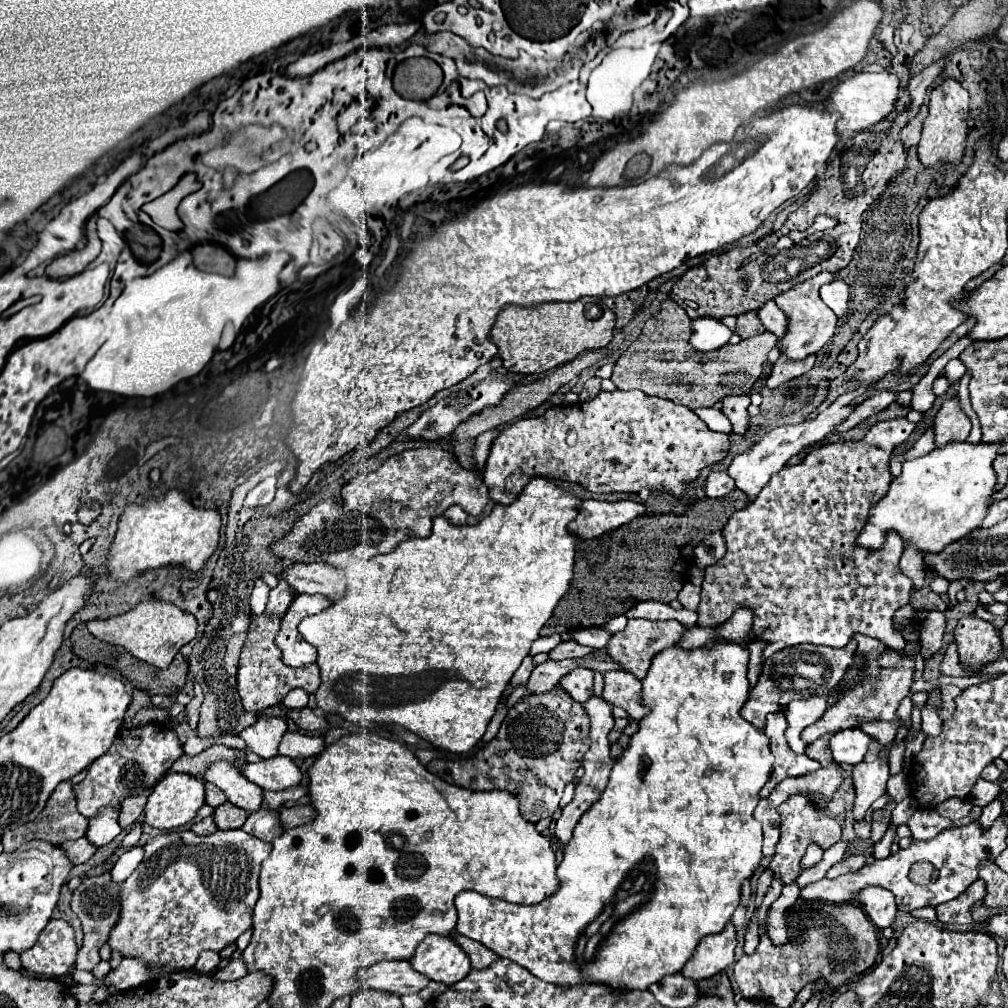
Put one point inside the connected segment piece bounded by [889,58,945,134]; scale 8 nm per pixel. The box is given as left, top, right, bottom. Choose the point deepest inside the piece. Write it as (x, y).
(920, 82)

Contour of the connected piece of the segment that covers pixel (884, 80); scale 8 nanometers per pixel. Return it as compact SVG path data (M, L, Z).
M861 72L855 74L847 80L843 80L833 92L831 98L827 100L825 108L829 112L839 112L841 118L837 122L837 132L861 132L867 130L869 126L881 122L885 116L889 116L895 110L899 98L899 78L889 72L879 72L879 74L869 74Z

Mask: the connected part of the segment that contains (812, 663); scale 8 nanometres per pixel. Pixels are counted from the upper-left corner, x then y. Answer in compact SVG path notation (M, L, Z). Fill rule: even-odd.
M851 640L845 648L801 644L801 646L775 652L771 658L765 660L759 682L751 690L745 706L741 708L741 716L753 726L763 730L767 714L783 712L791 700L801 700L801 698L811 698L811 696L829 696L831 688L839 684L847 668L853 664L855 650L857 650L857 642Z

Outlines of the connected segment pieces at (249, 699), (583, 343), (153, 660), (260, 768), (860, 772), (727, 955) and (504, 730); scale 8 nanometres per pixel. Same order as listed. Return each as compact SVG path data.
M265 612L251 620L249 636L243 644L241 658L239 658L239 672L237 672L237 682L239 682L237 690L241 696L243 708L247 712L263 712L265 708L279 704L283 696L293 688L301 687L308 694L313 694L321 684L319 666L316 663L303 668L289 668L281 660L281 650L275 646L279 622L281 618L269 618Z
M585 296L569 304L567 302L547 302L547 304L537 304L537 306L505 306L499 312L497 322L491 330L491 342L497 344L499 356L503 358L503 368L507 372L539 374L539 372L547 372L551 368L557 368L577 358L585 350L605 348L613 338L613 328L615 328L615 312L609 310L601 298Z
M147 600L147 602L139 602L133 610L115 616L115 618L95 618L87 622L89 632L109 644L115 646L123 646L131 656L155 666L155 668L167 668L175 654L195 638L197 634L197 620L193 614L183 612L181 608L177 608L175 604L169 602L159 602L159 600Z
M275 756L255 764L245 764L243 776L263 790L287 790L301 782L299 768L287 756Z
M873 742L869 748L869 754L865 754L863 762L853 766L853 782L855 782L855 806L853 806L853 815L856 821L863 820L865 812L869 806L885 794L885 784L889 780L889 762L881 758L881 750L887 750L887 746Z
M729 920L723 932L709 934L697 944L697 950L693 952L691 960L683 966L681 974L685 978L691 978L697 982L697 980L709 978L709 976L725 970L727 966L731 966L735 962L735 958L733 958L735 946L737 946L735 926Z
M555 688L545 694L529 694L521 698L515 706L509 708L507 718L503 720L497 736L487 742L477 754L473 754L467 760L453 762L453 766L447 766L447 760L433 760L427 764L427 770L439 776L441 780L469 788L469 790L507 790L513 792L521 804L521 816L527 822L539 822L541 818L551 818L553 812L559 810L559 800L563 794L565 784L573 782L577 768L583 762L585 752L589 750L589 716L585 714L583 706L577 704L565 690Z

